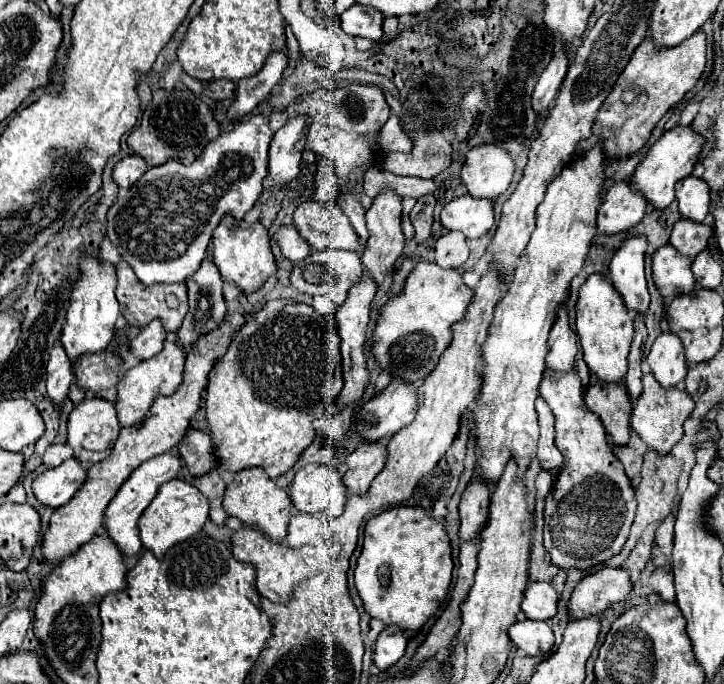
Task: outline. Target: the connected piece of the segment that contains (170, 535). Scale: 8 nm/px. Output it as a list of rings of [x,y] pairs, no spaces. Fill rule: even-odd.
[[[171,479],[163,485],[159,485],[155,499],[145,509],[145,513],[141,513],[141,517],[139,517],[137,525],[139,525],[141,543],[145,549],[153,551],[157,555],[157,559],[161,559],[161,557],[165,557],[169,547],[193,537],[195,533],[199,533],[207,521],[207,513],[209,513],[209,501],[205,495],[201,495],[187,481]]]

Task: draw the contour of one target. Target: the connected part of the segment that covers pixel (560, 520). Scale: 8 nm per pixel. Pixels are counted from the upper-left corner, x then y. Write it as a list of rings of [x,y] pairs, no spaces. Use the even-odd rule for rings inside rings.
[[[545,369],[539,395],[547,401],[555,415],[555,445],[565,457],[563,469],[545,499],[545,527],[543,537],[553,565],[563,569],[589,569],[609,561],[617,555],[633,525],[635,493],[623,471],[621,461],[611,451],[601,421],[583,401],[583,385],[579,375],[549,373]]]

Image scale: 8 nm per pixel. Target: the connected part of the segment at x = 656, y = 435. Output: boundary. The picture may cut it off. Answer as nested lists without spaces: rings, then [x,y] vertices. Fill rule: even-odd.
[[[647,373],[643,375],[643,395],[637,399],[631,415],[631,427],[639,433],[645,445],[657,453],[669,453],[671,447],[683,437],[683,421],[693,411],[693,401],[685,391],[663,389],[657,379]]]

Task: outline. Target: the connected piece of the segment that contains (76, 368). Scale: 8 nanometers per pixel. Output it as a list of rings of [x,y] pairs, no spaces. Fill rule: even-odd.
[[[85,353],[85,357],[77,359],[79,361],[73,361],[73,375],[77,385],[83,391],[93,391],[101,399],[115,401],[115,385],[119,381],[123,361],[109,353]]]

